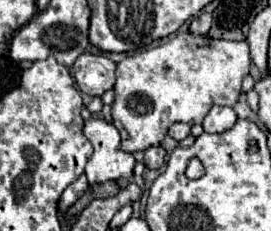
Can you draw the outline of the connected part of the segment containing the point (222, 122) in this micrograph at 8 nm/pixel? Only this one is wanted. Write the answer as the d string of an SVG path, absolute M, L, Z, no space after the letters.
M216 105L204 117L202 127L204 127L206 133L222 133L222 131L230 129L236 123L236 119L238 117L236 117L236 113L234 113L232 107L220 107L220 105Z

